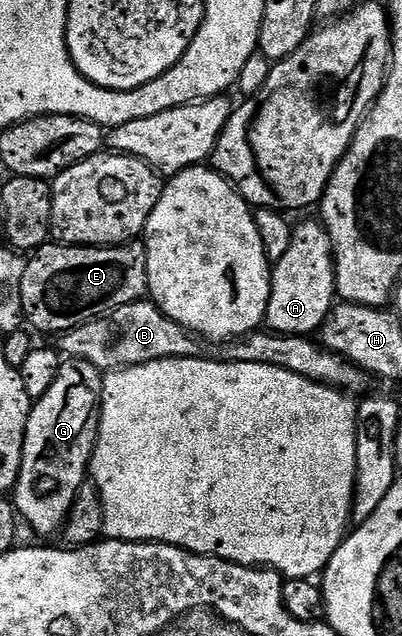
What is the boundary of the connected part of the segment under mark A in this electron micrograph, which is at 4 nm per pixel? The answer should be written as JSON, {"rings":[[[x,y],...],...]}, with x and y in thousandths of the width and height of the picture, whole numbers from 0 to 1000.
{"rings":[[[766,344],[759,351],[746,352],[739,349],[729,355],[721,392],[711,392],[711,399],[677,420],[677,453],[672,454],[667,484],[657,494],[657,508],[664,519],[682,520],[692,527],[784,528],[816,502],[841,470],[836,403],[826,398],[826,381],[816,371],[816,358],[806,355],[803,349],[779,344]]]}

